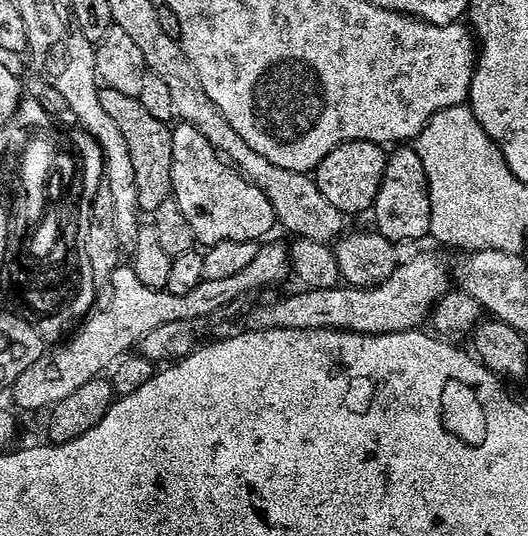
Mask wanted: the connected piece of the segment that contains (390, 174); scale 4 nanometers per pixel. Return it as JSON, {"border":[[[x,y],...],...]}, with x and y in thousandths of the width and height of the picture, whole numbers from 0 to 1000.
{"border":[[[754,272],[731,293],[727,332],[708,371],[706,424],[727,444],[748,451],[792,448],[814,440],[814,371],[811,369],[811,332],[803,325],[803,302],[788,287],[782,272]]]}

